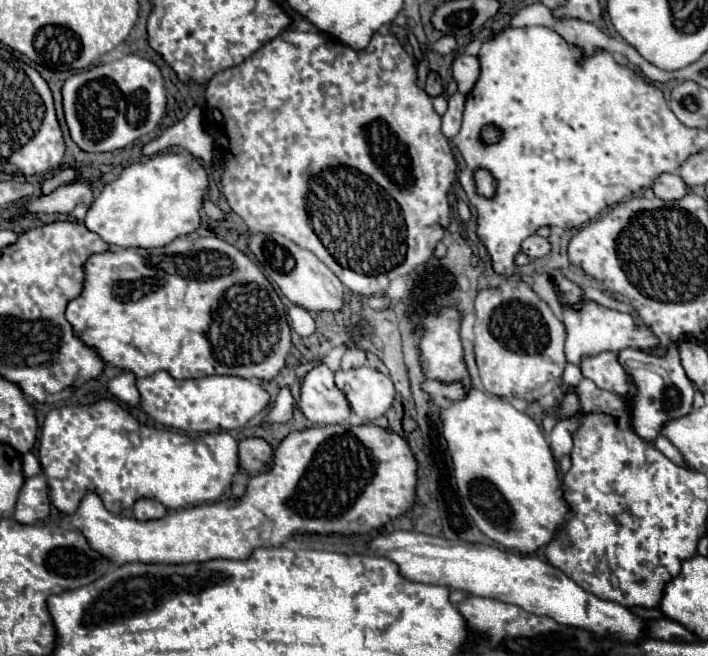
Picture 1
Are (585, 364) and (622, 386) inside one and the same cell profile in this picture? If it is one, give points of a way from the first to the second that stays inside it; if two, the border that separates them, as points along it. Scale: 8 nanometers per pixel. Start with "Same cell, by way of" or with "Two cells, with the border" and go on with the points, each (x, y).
Same cell, by way of (597, 364)

